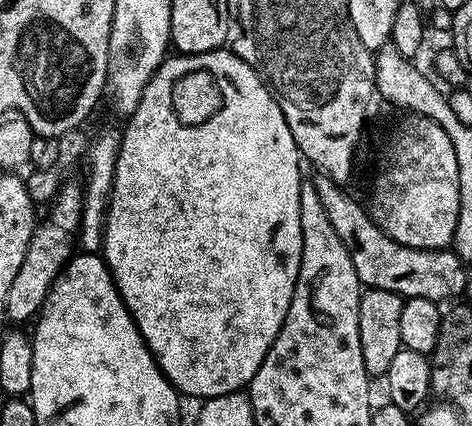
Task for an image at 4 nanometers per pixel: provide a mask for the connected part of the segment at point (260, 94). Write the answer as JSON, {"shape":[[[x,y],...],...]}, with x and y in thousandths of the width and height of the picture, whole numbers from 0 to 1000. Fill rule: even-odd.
{"shape":[[[475,108],[441,124],[364,127],[350,136],[335,155],[331,171],[318,183],[314,200],[305,204],[301,239],[292,239],[292,258],[284,258],[284,268],[269,275],[265,291],[271,293],[265,296],[263,310],[258,308],[258,317],[252,322],[254,350],[248,357],[248,385],[242,390],[237,458],[231,465],[227,507],[220,516],[216,580],[216,599],[229,617],[229,631],[246,664],[250,690],[263,716],[275,728],[275,737],[284,746],[309,812],[322,824],[322,836],[331,843],[331,857],[339,862],[347,885],[373,908],[375,920],[392,932],[426,930],[424,939],[434,944],[453,930],[475,930],[489,920],[523,913],[525,899],[538,887],[538,878],[547,878],[547,859],[555,859],[581,793],[589,793],[589,775],[597,775],[597,756],[614,728],[623,671],[631,662],[631,643],[636,641],[640,587],[644,585],[644,552],[636,528],[636,434],[640,430],[636,385],[640,387],[640,369],[631,343],[623,333],[623,315],[614,315],[614,296],[606,296],[606,277],[597,268],[589,239],[578,230],[576,214],[551,190],[551,176],[528,150],[513,146],[513,136],[504,136]]]}

